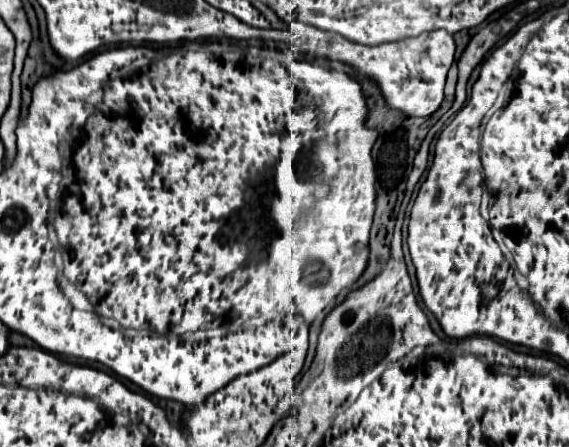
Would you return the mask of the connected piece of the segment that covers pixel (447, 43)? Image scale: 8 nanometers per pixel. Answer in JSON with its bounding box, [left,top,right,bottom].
[329,30,455,116]

